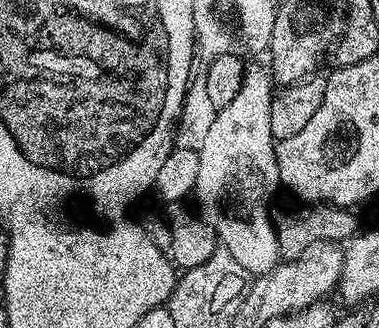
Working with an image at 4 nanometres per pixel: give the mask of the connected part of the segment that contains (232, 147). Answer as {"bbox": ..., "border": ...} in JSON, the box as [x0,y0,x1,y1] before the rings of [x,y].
{"bbox":[193,62,281,277],"border":[[[248,62],[243,68],[243,80],[241,81],[241,89],[237,93],[237,97],[233,97],[233,101],[229,101],[229,105],[218,108],[215,112],[215,120],[209,129],[209,134],[205,137],[205,145],[201,145],[198,149],[199,160],[201,166],[197,172],[197,185],[193,192],[193,199],[196,199],[197,210],[202,215],[203,220],[215,230],[218,242],[227,246],[228,256],[237,260],[243,267],[243,271],[250,273],[252,276],[258,277],[264,275],[266,271],[272,271],[274,267],[278,267],[281,262],[279,254],[279,233],[273,219],[267,216],[267,206],[271,203],[271,198],[275,195],[275,190],[280,190],[279,170],[277,169],[277,153],[275,152],[276,140],[273,138],[273,129],[270,128],[269,113],[271,112],[271,100],[273,98],[273,80],[270,70],[266,66],[263,67],[259,63]]]}

